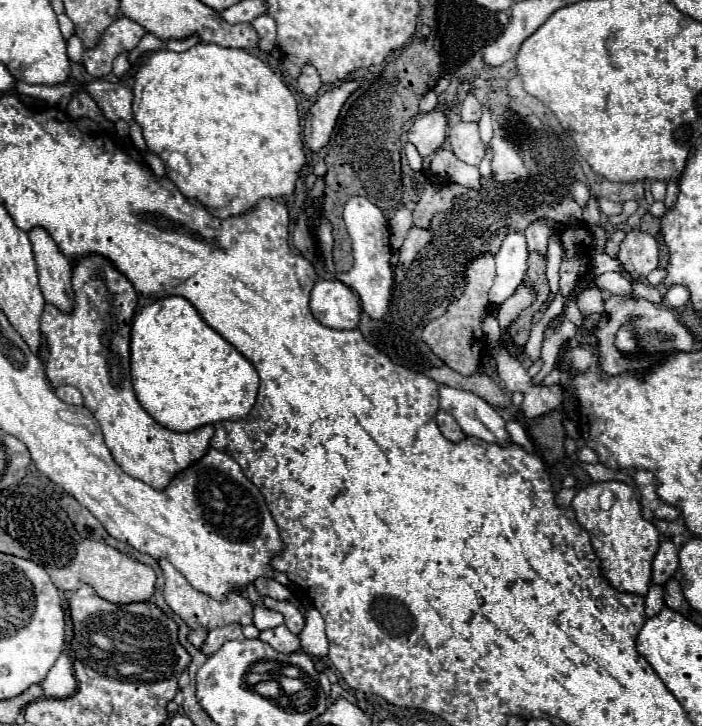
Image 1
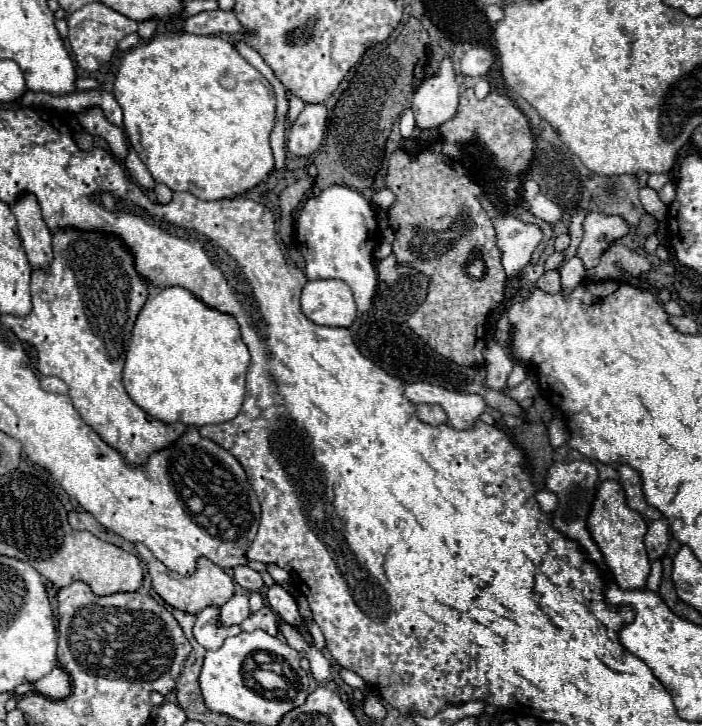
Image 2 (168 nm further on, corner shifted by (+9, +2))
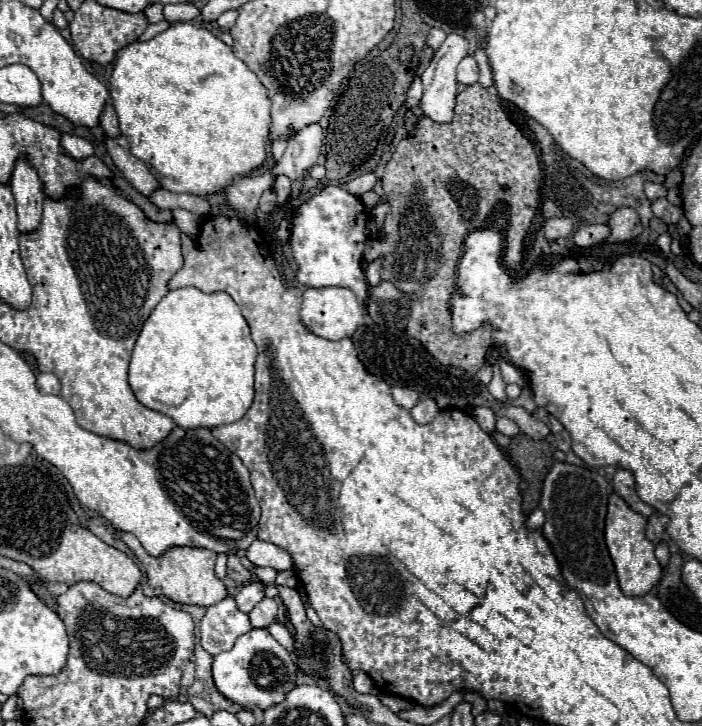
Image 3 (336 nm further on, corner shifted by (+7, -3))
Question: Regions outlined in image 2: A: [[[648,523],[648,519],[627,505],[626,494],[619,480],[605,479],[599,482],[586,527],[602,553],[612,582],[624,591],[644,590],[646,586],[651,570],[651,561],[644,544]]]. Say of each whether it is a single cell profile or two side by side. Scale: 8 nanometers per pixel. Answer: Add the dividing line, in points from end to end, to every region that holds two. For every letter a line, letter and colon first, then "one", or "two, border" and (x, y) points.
A: one

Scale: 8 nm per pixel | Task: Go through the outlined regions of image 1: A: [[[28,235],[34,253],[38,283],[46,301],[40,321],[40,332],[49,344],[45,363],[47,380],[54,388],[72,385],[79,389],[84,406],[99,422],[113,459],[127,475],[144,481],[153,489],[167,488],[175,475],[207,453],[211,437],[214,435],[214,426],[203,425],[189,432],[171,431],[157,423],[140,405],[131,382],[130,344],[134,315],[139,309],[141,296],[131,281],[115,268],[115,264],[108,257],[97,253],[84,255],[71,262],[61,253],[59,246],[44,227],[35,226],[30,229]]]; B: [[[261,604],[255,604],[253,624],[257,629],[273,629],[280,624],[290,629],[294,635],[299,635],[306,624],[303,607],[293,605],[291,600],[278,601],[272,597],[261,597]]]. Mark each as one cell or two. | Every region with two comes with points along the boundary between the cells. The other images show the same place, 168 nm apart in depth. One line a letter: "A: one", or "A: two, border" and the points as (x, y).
A: two, border (72, 262), (70, 278), (73, 294), (72, 309), (64, 311), (52, 303), (46, 303)
B: two, border (260, 604), (276, 610), (283, 617), (284, 623)

